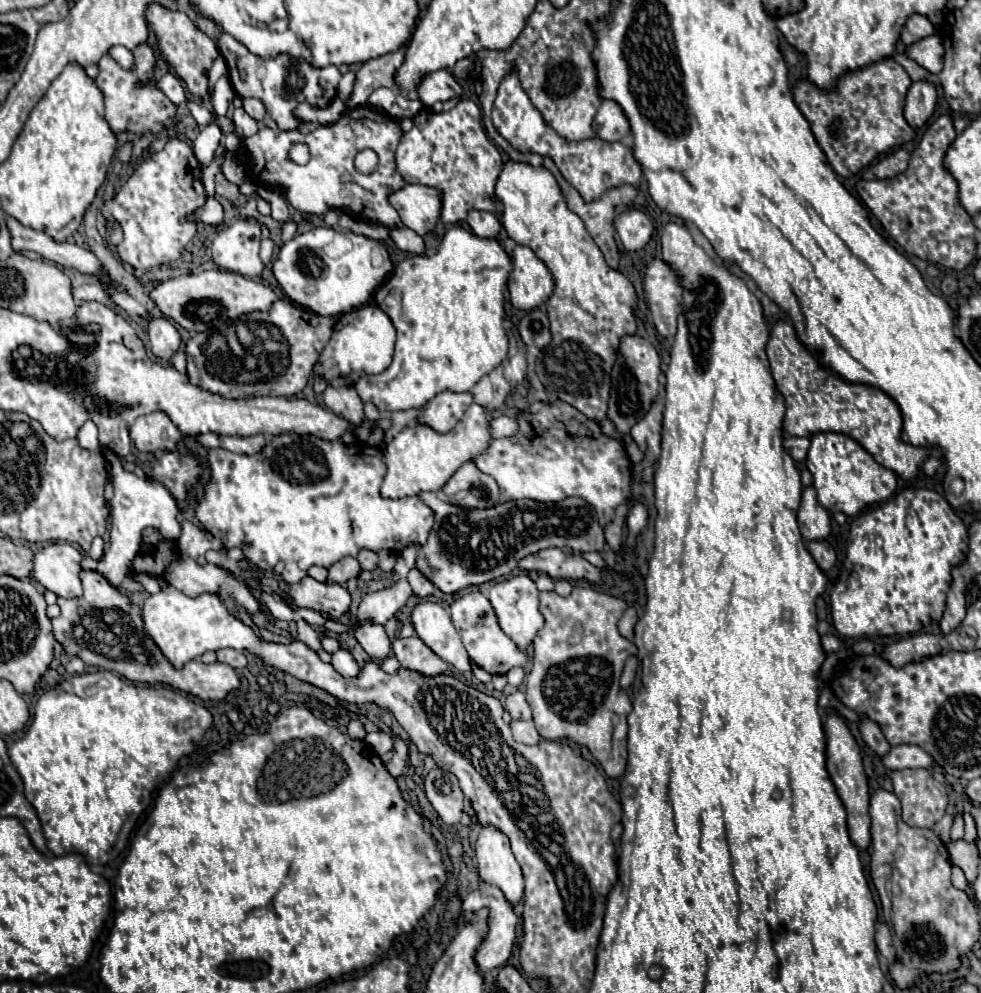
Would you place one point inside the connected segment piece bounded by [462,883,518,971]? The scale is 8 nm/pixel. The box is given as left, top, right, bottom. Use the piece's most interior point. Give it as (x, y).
(495, 949)

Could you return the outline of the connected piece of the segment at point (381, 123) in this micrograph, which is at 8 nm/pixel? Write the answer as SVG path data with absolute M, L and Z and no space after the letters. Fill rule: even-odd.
M354 107L346 111L334 125L320 125L308 135L298 129L274 131L270 127L262 127L256 135L246 137L242 147L250 155L250 173L254 171L256 181L260 179L262 185L272 189L278 187L296 211L304 215L324 215L330 209L344 209L358 219L382 223L386 227L400 227L402 221L388 203L388 195L406 185L398 175L394 161L400 135L402 131L394 119L388 119L370 107ZM300 141L310 145L310 161L304 167L288 159L290 145ZM362 149L372 149L378 155L378 167L370 175L362 175L354 167L354 157Z

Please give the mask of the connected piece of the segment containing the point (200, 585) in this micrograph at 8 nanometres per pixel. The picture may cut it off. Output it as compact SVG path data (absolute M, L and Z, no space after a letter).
M180 555L180 559L176 559L172 567L168 567L164 579L190 597L202 593L218 593L222 597L232 597L234 603L250 615L260 609L260 603L254 599L248 587L214 563L198 565L194 559Z

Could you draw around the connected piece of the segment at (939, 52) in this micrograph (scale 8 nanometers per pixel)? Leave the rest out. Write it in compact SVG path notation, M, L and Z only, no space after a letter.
M938 35L924 37L904 49L904 53L914 59L920 67L924 67L930 73L940 73L942 71L942 57L944 57L944 47Z

